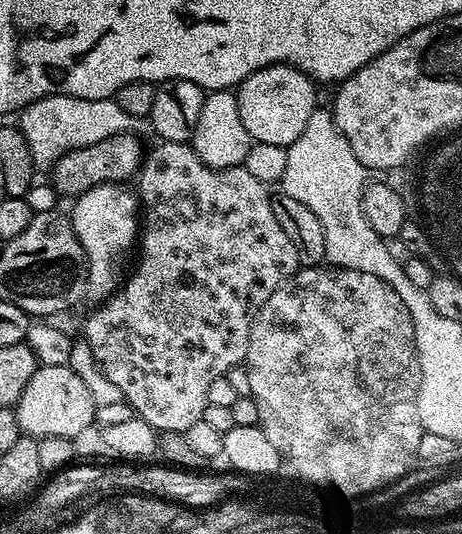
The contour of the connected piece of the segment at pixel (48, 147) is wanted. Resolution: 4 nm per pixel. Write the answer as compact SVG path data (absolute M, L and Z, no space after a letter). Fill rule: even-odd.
M49 94L30 103L21 111L21 118L20 129L28 140L28 148L34 153L37 165L46 168L53 167L55 160L70 150L79 150L88 144L100 144L100 140L127 133L132 126L128 112L124 112L113 98L84 100L67 94Z

